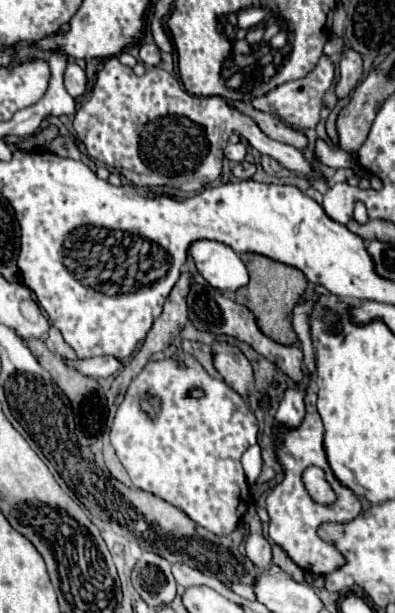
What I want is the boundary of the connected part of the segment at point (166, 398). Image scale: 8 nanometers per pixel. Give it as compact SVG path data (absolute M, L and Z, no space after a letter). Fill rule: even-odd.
M182 353L182 363L184 367L180 367L178 355L172 355L158 361L148 361L144 365L138 377L134 377L128 385L124 401L118 405L110 439L118 459L126 467L136 487L150 491L178 507L196 525L214 531L216 535L228 535L238 527L240 519L248 511L248 499L244 495L248 493L248 483L240 457L250 445L256 443L258 423L246 407L244 399L222 379L210 377L190 353ZM192 387L200 387L206 395L200 399L184 397L184 393L188 393Z

